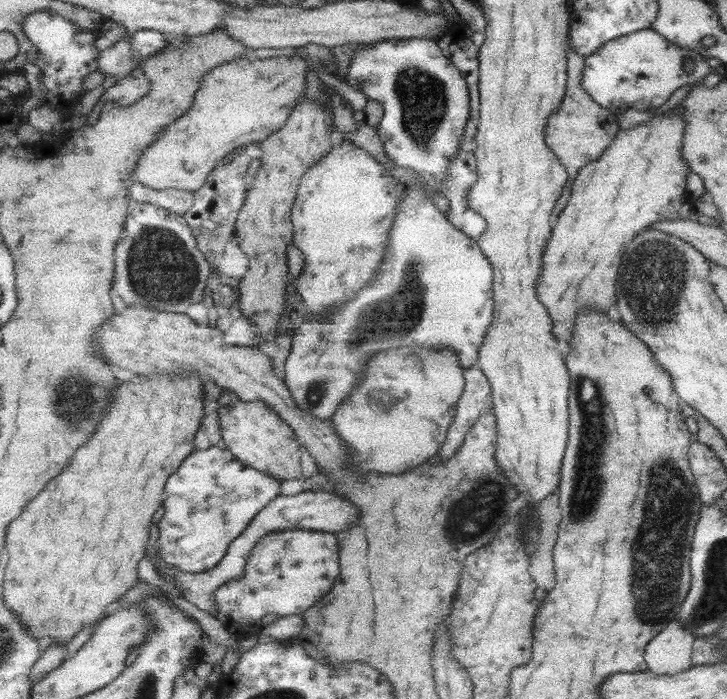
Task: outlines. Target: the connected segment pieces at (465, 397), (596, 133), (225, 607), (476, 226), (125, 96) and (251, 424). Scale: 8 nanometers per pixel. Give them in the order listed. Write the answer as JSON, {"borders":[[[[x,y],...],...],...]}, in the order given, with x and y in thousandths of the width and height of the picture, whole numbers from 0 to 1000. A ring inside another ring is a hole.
{"borders":[[[[652,522],[638,528],[638,539],[641,542],[640,562],[633,568],[629,595],[620,605],[615,631],[604,647],[612,658],[626,651],[626,647],[634,641],[646,612],[659,597],[662,585],[677,575],[674,552],[659,526]]],[[[780,63],[776,136],[769,155],[761,163],[757,163],[751,172],[748,186],[750,206],[766,225],[766,229],[779,246],[779,260],[773,276],[763,286],[762,296],[759,298],[761,306],[766,308],[772,303],[772,299],[784,282],[784,272],[788,258],[794,252],[794,245],[807,233],[813,233],[820,225],[824,225],[853,185],[846,173],[847,166],[842,160],[838,160],[838,156],[821,149],[799,123],[802,93],[803,82],[788,74],[787,69]]],[[[395,758],[371,761],[347,787],[337,818],[331,827],[308,835],[294,850],[300,870],[298,883],[323,911],[347,908],[358,898],[356,887],[365,881],[371,886],[374,878],[384,883],[418,880],[447,850],[455,847],[458,835],[469,821],[468,771],[464,764],[433,758]]],[[[633,215],[622,229],[615,256],[609,256],[604,275],[616,285],[613,310],[642,338],[656,343],[667,329],[669,318],[646,295],[644,278],[653,262],[655,229],[649,217]]],[[[191,94],[176,112],[168,112],[149,124],[138,137],[136,143],[118,166],[117,177],[129,179],[136,175],[140,157],[147,147],[157,146],[160,150],[177,152],[194,143],[208,132],[209,120],[202,112],[199,102]]],[[[318,562],[308,564],[293,584],[301,592],[304,621],[312,642],[345,670],[367,675],[381,687],[420,687],[414,670],[414,634],[407,618],[377,585],[362,574],[334,574]]]]}

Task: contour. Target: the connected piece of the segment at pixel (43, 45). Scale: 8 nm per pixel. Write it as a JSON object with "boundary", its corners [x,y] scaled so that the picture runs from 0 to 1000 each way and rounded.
{"boundary":[[[51,16],[37,21],[32,33],[32,43],[37,54],[45,60],[51,74],[55,77],[55,83],[48,89],[51,94],[56,96],[61,106],[61,122],[63,123],[63,132],[55,137],[55,149],[47,152],[67,150],[74,156],[78,156],[84,163],[96,162],[102,152],[106,152],[114,140],[117,133],[116,112],[124,107],[125,103],[136,102],[136,79],[139,73],[131,69],[131,59],[135,56],[128,44],[121,43],[114,46],[106,40],[106,34],[87,21],[72,16]]]}

